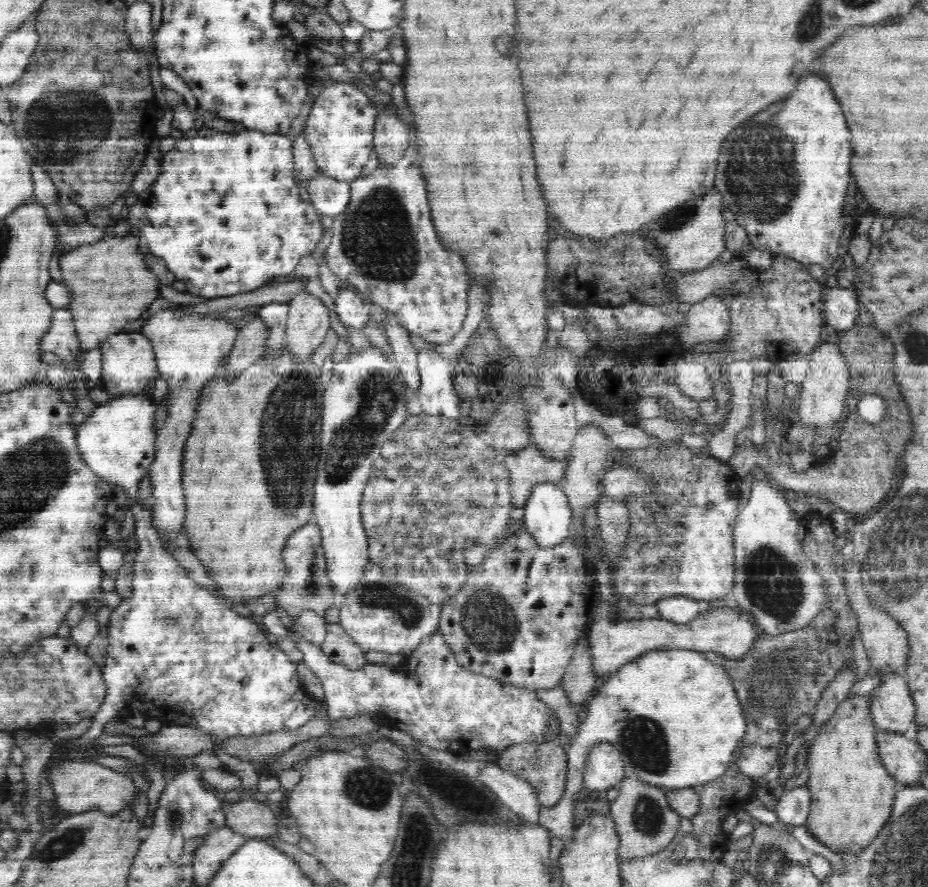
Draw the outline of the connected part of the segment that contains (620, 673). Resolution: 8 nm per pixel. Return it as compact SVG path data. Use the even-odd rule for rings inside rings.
M668 650L667 652L646 653L642 657L636 658L635 661L627 662L626 665L621 666L616 671L616 674L611 674L606 682L599 684L596 693L589 699L584 714L582 714L575 739L573 743L566 746L567 775L563 795L553 807L540 806L538 824L546 830L549 830L552 836L556 836L556 838L560 838L560 840L563 841L569 832L573 831L572 828L576 826L575 821L577 820L577 816L574 816L574 802L576 802L577 796L585 793L582 781L585 770L585 759L588 756L589 749L599 742L610 742L612 746L616 747L616 750L619 750L619 753L622 754L621 759L623 760L624 766L626 766L626 768L632 768L632 776L634 778L647 782L649 785L661 787L664 790L687 789L688 787L696 786L696 784L704 784L712 780L717 780L726 772L726 768L728 768L728 764L730 764L730 760L732 760L734 748L738 746L738 740L742 741L744 734L746 734L747 722L745 716L742 716L745 711L746 708L743 704L740 704L740 700L738 700L736 694L734 694L732 680L730 680L730 676L726 674L726 670L718 664L713 663L711 660L706 659L702 653L692 650Z

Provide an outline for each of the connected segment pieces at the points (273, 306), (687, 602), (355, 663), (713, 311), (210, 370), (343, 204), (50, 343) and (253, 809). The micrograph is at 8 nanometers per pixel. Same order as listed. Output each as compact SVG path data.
M272 302L259 308L258 316L268 327L268 340L266 340L263 358L276 360L280 358L280 350L287 346L285 332L288 313L289 306L284 302Z
M675 595L656 601L654 606L658 610L659 619L675 624L687 624L696 616L709 612L710 604L690 597Z
M328 623L325 640L319 648L332 662L343 663L352 670L358 670L367 664L368 650L356 644L341 623Z
M716 295L709 296L694 304L686 316L688 328L678 332L676 343L683 348L690 348L694 342L704 343L719 341L728 334L729 310L724 300Z
M166 309L149 316L139 332L151 343L159 374L164 376L169 389L172 390L166 428L162 429L157 441L160 450L155 452L154 464L150 463L149 467L152 496L154 496L153 530L158 528L174 542L178 532L182 532L184 528L187 512L187 501L183 491L183 450L194 425L202 386L207 386L208 382L212 382L212 376L219 374L220 363L235 345L238 324L226 320L214 320L207 315L186 314L184 311Z
M319 173L303 187L303 193L319 214L335 217L342 214L350 202L351 183Z
M69 308L55 309L51 321L51 328L42 338L40 347L44 352L58 354L61 361L68 362L70 367L80 368L84 360L83 354L86 352L79 350L71 310Z
M244 799L226 810L226 824L234 832L250 839L270 838L278 830L278 818L265 803Z

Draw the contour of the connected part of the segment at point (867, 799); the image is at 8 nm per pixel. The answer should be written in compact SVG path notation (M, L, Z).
M848 695L836 708L834 714L821 726L818 735L809 741L807 768L809 770L806 785L810 787L811 813L806 819L807 832L832 852L844 850L844 853L859 856L870 842L876 838L880 828L888 822L900 785L889 775L876 744L874 720L870 711L870 696Z

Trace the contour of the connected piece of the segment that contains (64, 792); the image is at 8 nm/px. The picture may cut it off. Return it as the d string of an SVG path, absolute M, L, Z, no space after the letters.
M62 760L53 763L47 773L44 784L52 786L56 804L64 812L83 813L100 809L100 812L111 815L122 812L136 798L136 786L128 776L118 776L111 767L95 762Z

